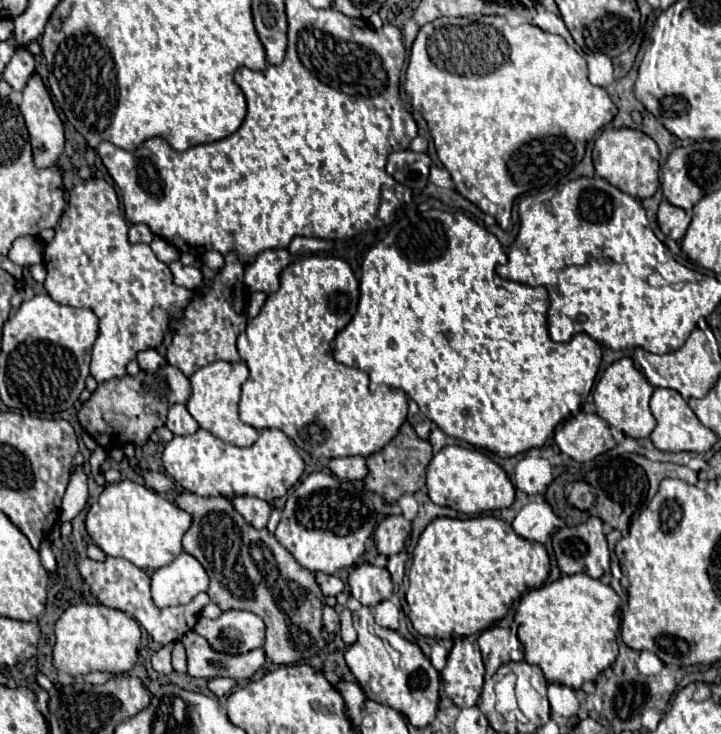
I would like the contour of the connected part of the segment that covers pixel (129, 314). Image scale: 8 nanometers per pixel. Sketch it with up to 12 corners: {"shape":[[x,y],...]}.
{"shape":[[104,179],[74,185],[48,295],[100,321],[90,375],[124,377],[192,291],[128,241]]}

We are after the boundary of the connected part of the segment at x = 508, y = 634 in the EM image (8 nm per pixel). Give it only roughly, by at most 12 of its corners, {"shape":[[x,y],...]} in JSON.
{"shape":[[516,625],[490,627],[478,637],[486,677],[524,660]]}

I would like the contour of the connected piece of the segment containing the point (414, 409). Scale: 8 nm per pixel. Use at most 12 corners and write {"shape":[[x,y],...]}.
{"shape":[[410,399],[408,423],[416,435],[428,439],[432,421]]}

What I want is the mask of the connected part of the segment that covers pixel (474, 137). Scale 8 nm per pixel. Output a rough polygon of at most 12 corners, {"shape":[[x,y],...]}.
{"shape":[[438,17],[406,93],[510,225],[618,109],[564,37]]}

